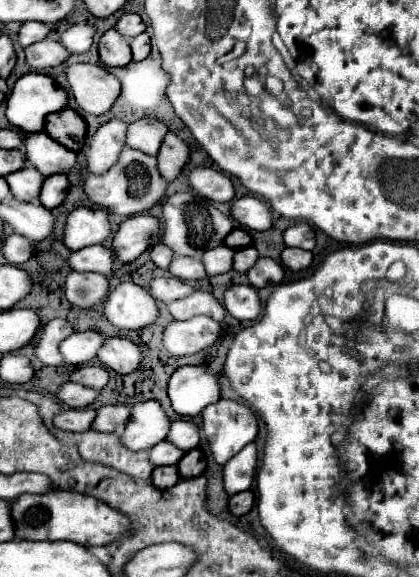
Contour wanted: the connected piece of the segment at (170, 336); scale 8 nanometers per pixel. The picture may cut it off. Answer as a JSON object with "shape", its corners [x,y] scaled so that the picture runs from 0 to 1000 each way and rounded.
{"shape":[[[473,548],[463,555],[401,562],[387,593],[411,617],[468,614],[516,593],[520,572],[525,572],[525,558],[496,548]]]}

